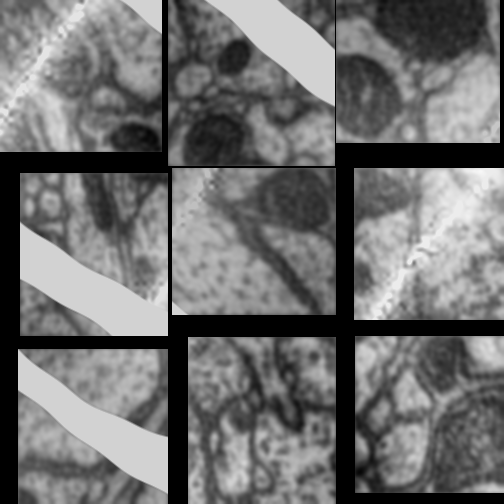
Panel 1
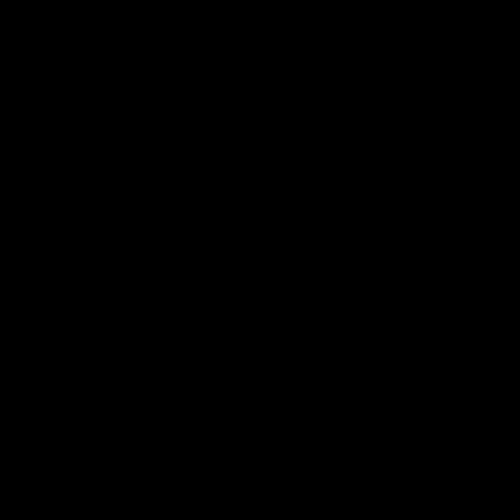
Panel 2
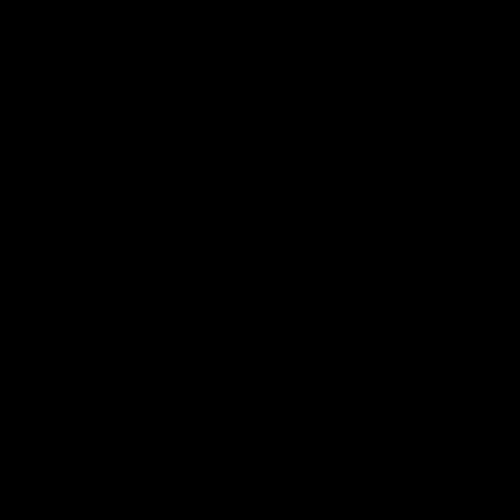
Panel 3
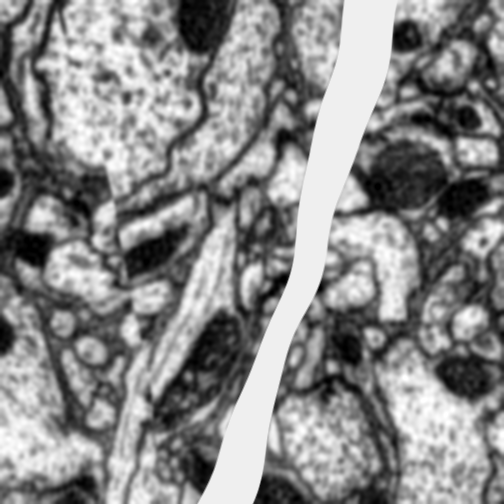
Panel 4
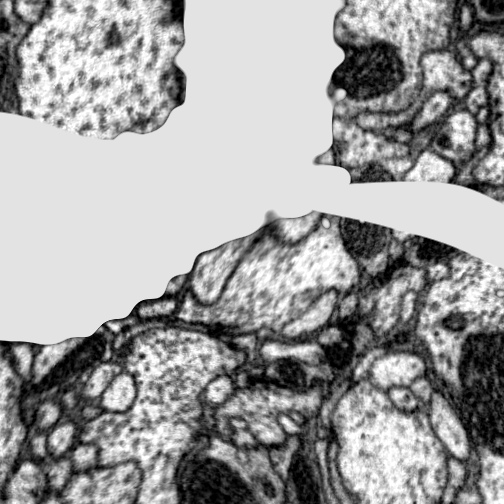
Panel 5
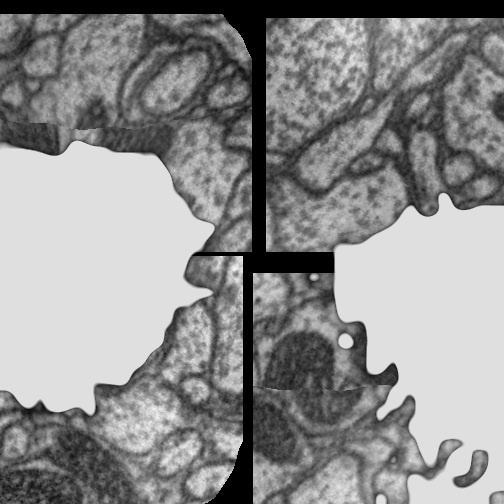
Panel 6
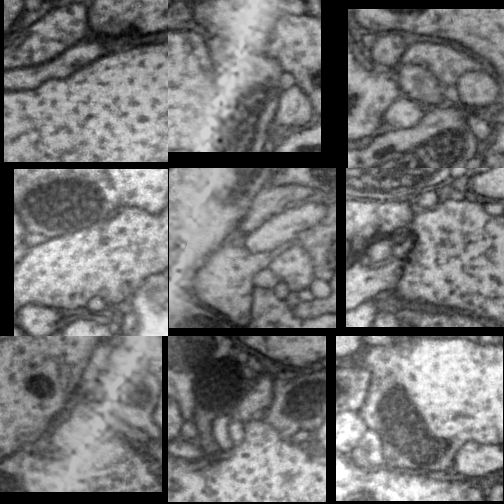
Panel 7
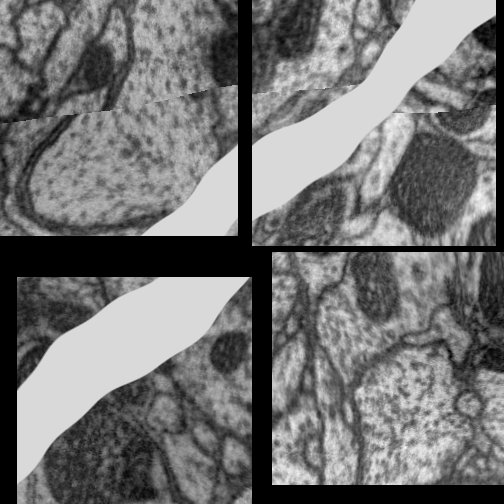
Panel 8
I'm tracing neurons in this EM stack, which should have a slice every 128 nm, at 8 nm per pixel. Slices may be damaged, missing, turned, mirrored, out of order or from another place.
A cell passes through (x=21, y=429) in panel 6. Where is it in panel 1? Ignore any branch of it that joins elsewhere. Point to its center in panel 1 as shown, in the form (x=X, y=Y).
(x=409, y=399)

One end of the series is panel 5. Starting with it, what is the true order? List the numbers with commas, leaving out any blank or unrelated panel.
5, 4, 7, 6, 8, 1

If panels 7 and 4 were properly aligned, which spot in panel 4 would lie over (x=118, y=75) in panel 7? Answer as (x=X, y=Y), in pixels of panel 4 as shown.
(x=60, y=60)

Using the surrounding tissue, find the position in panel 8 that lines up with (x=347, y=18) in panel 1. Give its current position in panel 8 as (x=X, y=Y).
(x=491, y=174)

